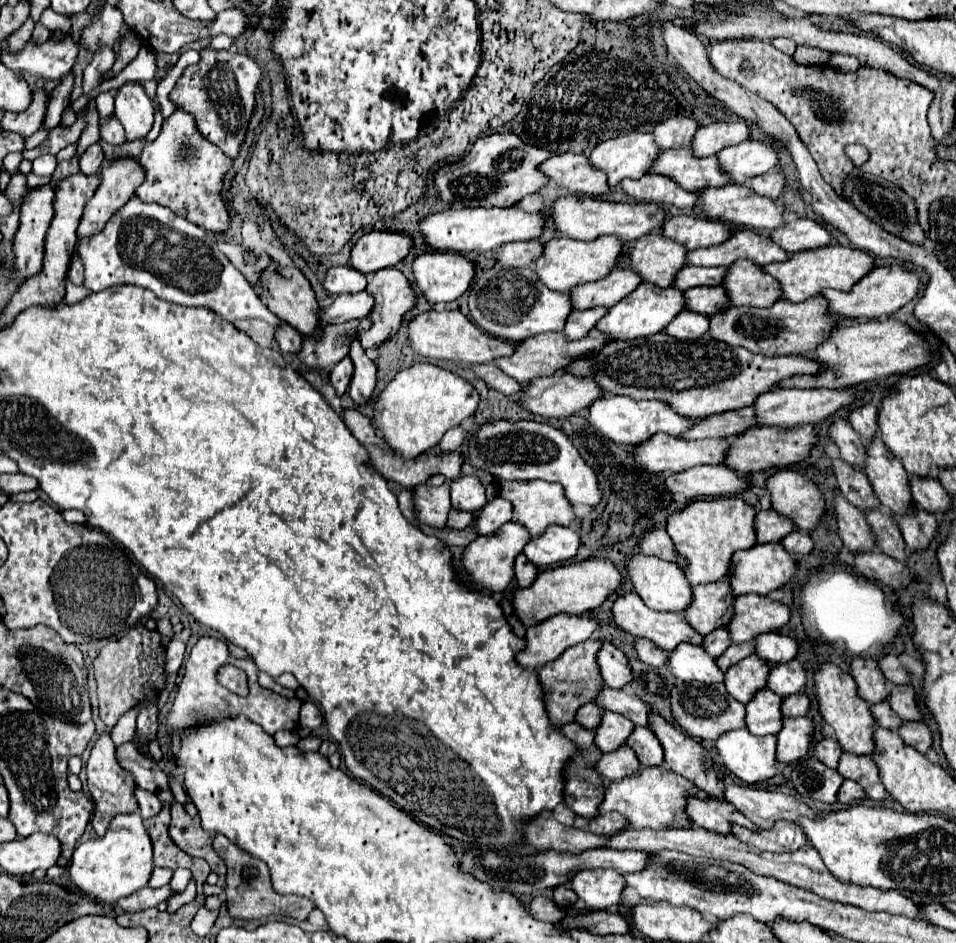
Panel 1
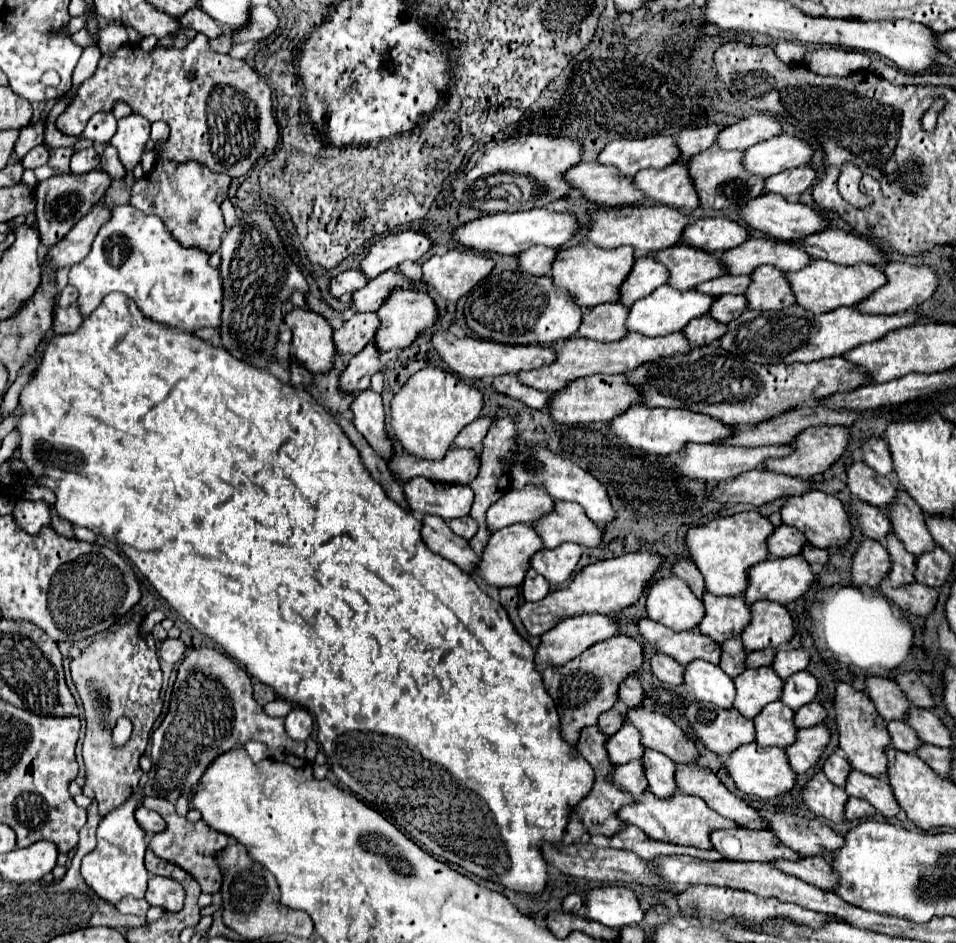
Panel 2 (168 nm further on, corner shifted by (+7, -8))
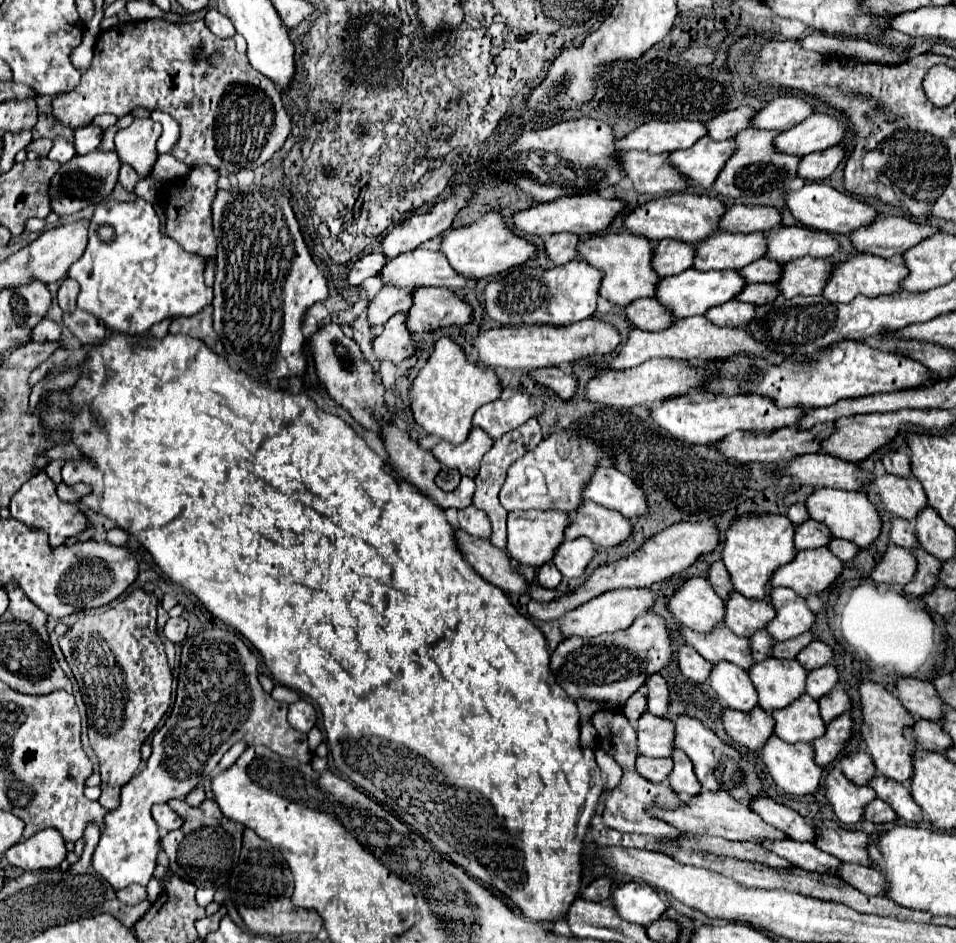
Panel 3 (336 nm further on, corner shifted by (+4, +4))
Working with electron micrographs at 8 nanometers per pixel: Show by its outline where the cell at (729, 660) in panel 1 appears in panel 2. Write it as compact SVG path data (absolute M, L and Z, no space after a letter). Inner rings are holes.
M757 650L757 652L749 652L749 656L747 656L747 668L771 666L773 660L775 660L775 650Z

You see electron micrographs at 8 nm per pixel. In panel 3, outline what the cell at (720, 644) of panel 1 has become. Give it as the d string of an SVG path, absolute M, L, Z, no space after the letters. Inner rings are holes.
M766 630L754 632L748 638L748 642L750 642L750 652L752 652L752 660L754 662L760 662L760 660L770 656L770 644L774 644L774 640L770 638L770 634Z

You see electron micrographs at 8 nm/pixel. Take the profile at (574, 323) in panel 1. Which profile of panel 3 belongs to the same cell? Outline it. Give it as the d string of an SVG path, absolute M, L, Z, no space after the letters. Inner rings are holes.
M638 298L634 302L630 302L628 306L624 306L622 316L640 330L662 330L668 328L674 320L670 320L670 316L662 316L662 310L658 308L658 304L654 304L654 298Z

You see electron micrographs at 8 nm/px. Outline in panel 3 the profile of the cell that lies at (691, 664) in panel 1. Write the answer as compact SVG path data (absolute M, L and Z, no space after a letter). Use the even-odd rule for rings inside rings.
M726 660L716 662L710 670L708 684L728 708L750 712L758 704L756 690L748 678L748 672L736 664Z

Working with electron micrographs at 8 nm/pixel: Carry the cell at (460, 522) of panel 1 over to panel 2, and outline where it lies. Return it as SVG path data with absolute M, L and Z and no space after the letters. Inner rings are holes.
M463 516L463 518L451 520L449 528L455 534L459 534L461 538L465 538L465 540L471 540L471 536L475 536L475 532L477 532L477 524L475 524L475 520L471 516Z

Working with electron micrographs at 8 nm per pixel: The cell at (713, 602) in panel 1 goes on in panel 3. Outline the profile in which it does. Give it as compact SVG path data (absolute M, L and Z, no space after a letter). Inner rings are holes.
M730 592L724 606L726 606L726 614L722 622L734 634L744 636L744 638L748 638L750 632L764 628L766 622L770 622L776 616L768 600L752 600L738 592Z

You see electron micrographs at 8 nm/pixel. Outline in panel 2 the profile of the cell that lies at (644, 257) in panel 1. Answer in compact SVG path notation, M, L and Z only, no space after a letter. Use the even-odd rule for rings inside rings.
M677 244L673 248L659 250L653 256L667 266L671 274L669 284L677 290L691 290L695 288L695 284L727 274L723 272L723 264L715 260L715 254L691 248L687 244Z

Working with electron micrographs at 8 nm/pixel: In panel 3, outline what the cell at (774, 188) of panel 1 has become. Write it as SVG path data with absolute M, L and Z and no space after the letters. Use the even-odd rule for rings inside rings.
M832 146L822 152L806 154L800 158L798 176L806 182L820 182L836 170L836 166L842 158L844 158L844 148L840 148L840 146Z

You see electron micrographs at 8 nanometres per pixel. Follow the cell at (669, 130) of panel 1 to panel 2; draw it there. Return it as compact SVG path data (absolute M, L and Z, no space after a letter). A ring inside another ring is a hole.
M717 124L717 126L701 126L701 128L683 130L677 136L683 156L695 156L711 148L715 144L715 134L719 134L723 128L725 128L723 124Z

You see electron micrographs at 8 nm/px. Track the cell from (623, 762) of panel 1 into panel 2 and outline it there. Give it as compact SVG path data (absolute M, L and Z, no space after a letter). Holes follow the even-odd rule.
M633 760L629 764L615 766L611 780L619 788L631 792L635 798L639 798L643 792L647 792L647 778L645 778L645 768L643 768L641 760Z

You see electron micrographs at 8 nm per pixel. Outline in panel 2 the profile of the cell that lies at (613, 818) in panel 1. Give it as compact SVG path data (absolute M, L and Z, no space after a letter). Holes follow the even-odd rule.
M627 826L627 830L615 834L611 840L613 848L635 852L643 860L655 860L657 856L667 856L667 854L687 854L687 856L697 856L701 860L725 860L725 856L717 850L697 850L697 848L685 848L685 846L673 846L665 842L657 842L649 838L643 830L637 830L635 826Z

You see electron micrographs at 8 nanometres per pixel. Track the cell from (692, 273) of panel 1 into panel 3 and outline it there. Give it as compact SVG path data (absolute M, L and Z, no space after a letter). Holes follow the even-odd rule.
M766 258L754 260L754 262L750 262L748 266L740 268L738 274L740 274L748 284L752 284L752 282L774 282L776 276L778 276L778 262L766 260Z

